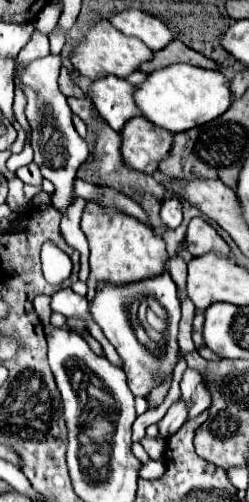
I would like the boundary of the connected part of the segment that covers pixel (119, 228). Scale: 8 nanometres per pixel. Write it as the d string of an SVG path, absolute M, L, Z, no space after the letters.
M87 201L81 215L81 229L85 231L91 249L91 257L89 257L91 275L87 279L89 301L93 299L99 281L125 285L147 277L155 277L165 271L165 259L167 259L165 241L161 239L161 235L157 235L149 225L141 223L139 219L121 213L117 209L105 207L97 201Z

